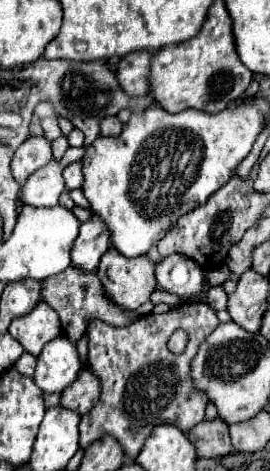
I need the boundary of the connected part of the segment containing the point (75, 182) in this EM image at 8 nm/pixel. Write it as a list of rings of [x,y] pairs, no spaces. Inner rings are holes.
[[[74,161],[64,169],[64,179],[66,179],[66,189],[80,189],[84,185],[84,175],[82,175],[82,161]]]

